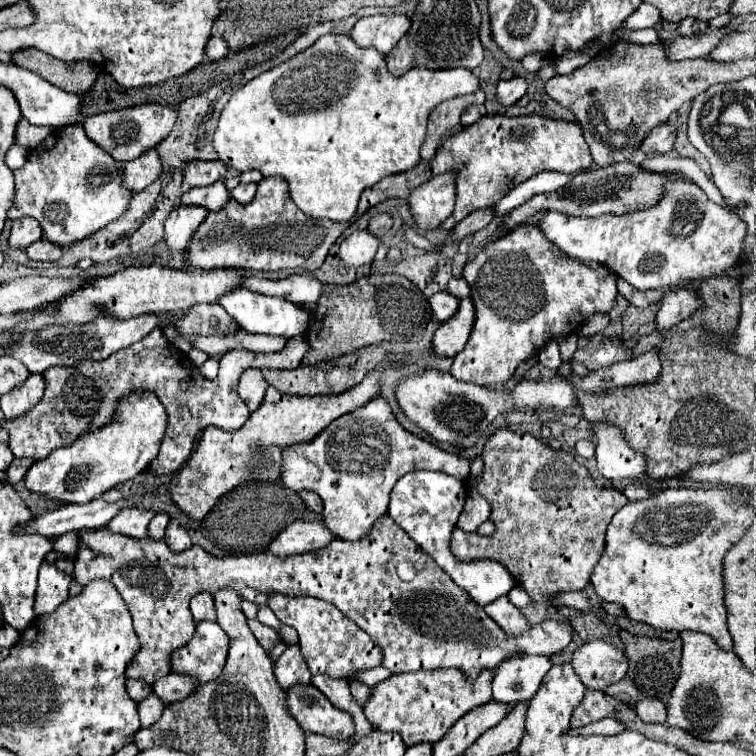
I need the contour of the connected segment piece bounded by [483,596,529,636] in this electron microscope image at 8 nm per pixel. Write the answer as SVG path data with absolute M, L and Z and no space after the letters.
M499 596L493 602L489 602L483 608L495 622L499 622L499 626L509 634L509 636L517 636L523 634L525 630L529 630L529 622L525 620L525 616L521 614L519 608L515 608L507 596Z

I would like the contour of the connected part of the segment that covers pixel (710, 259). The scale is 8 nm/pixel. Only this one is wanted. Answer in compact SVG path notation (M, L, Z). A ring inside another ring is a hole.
M685 178L653 210L639 210L625 216L605 214L599 218L575 218L547 210L537 222L537 228L567 256L595 260L637 290L675 288L679 282L723 276L739 264L745 252L745 236L749 234L743 218L711 202L699 186Z

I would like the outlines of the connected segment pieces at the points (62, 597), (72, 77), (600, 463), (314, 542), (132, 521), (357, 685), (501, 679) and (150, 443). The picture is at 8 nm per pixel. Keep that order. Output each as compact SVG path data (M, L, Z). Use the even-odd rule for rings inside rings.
M41 564L35 616L45 616L57 610L57 606L67 600L69 584L71 584L71 576L57 570L53 564Z
M21 50L15 56L15 64L21 68L27 68L41 78L53 82L65 92L89 92L89 88L95 84L97 68L85 60L81 62L61 62L45 52L39 50Z
M591 426L597 440L597 468L607 480L649 480L645 474L645 456L637 454L621 436L617 426Z
M297 520L295 524L287 526L269 546L269 552L277 556L289 556L289 554L303 554L303 552L315 552L319 548L325 548L339 536L333 534L323 522L319 520Z
M123 508L113 516L113 520L107 524L107 528L113 530L113 534L145 538L147 536L147 524L151 522L153 516L155 516L155 512L151 512L151 510Z
M349 682L349 686L351 686L351 694L353 694L353 698L359 702L359 706L363 706L367 700L369 700L369 696L371 696L371 688L369 686L365 686L363 682Z
M519 656L505 660L493 676L493 700L505 704L529 702L549 668L551 662L547 656Z
M129 394L119 402L111 426L97 428L71 446L57 448L45 460L37 460L25 474L25 488L47 500L65 504L87 504L113 486L135 478L157 456L165 434L167 414L153 394Z

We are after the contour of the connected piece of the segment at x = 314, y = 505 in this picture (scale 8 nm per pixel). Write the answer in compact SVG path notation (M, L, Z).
M301 490L299 496L301 496L301 500L307 504L307 508L309 508L311 512L321 514L321 510L323 510L323 502L321 502L321 498L319 498L315 492L311 492L311 490Z

